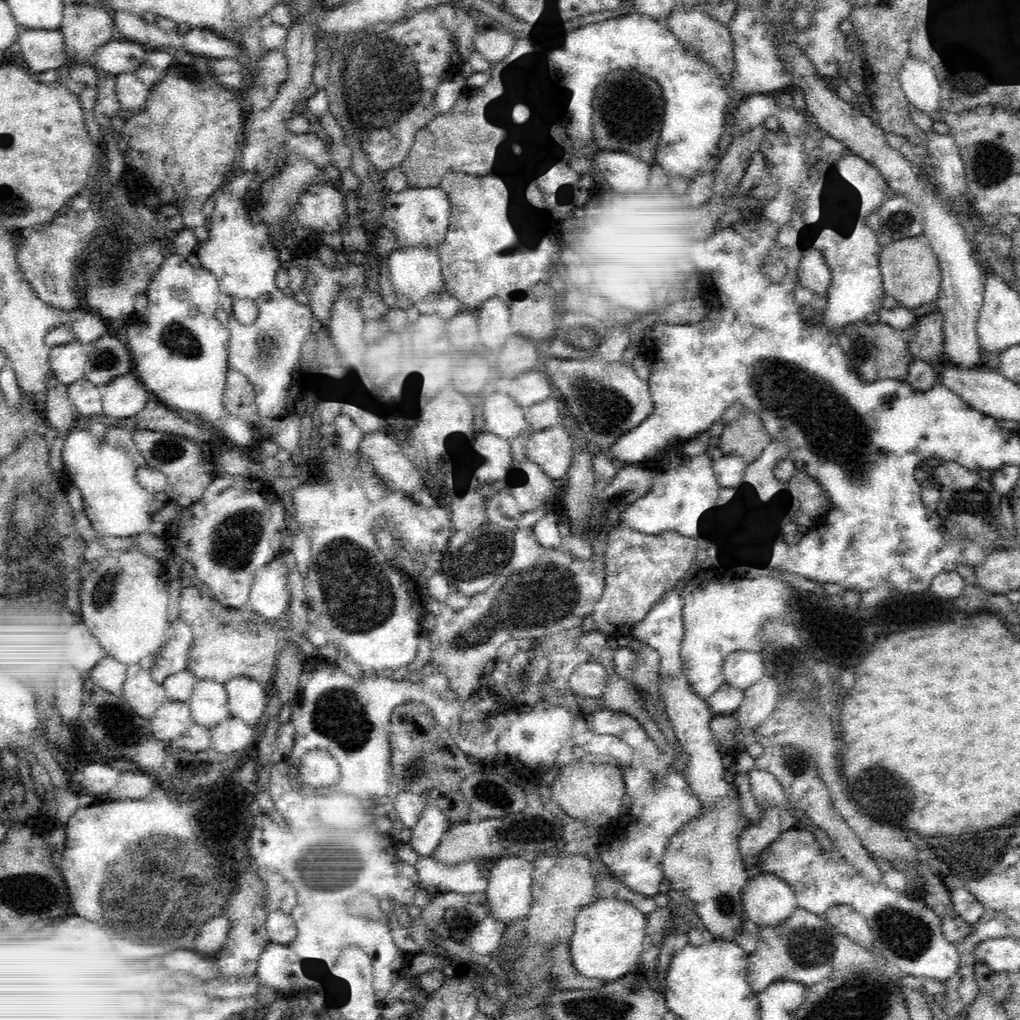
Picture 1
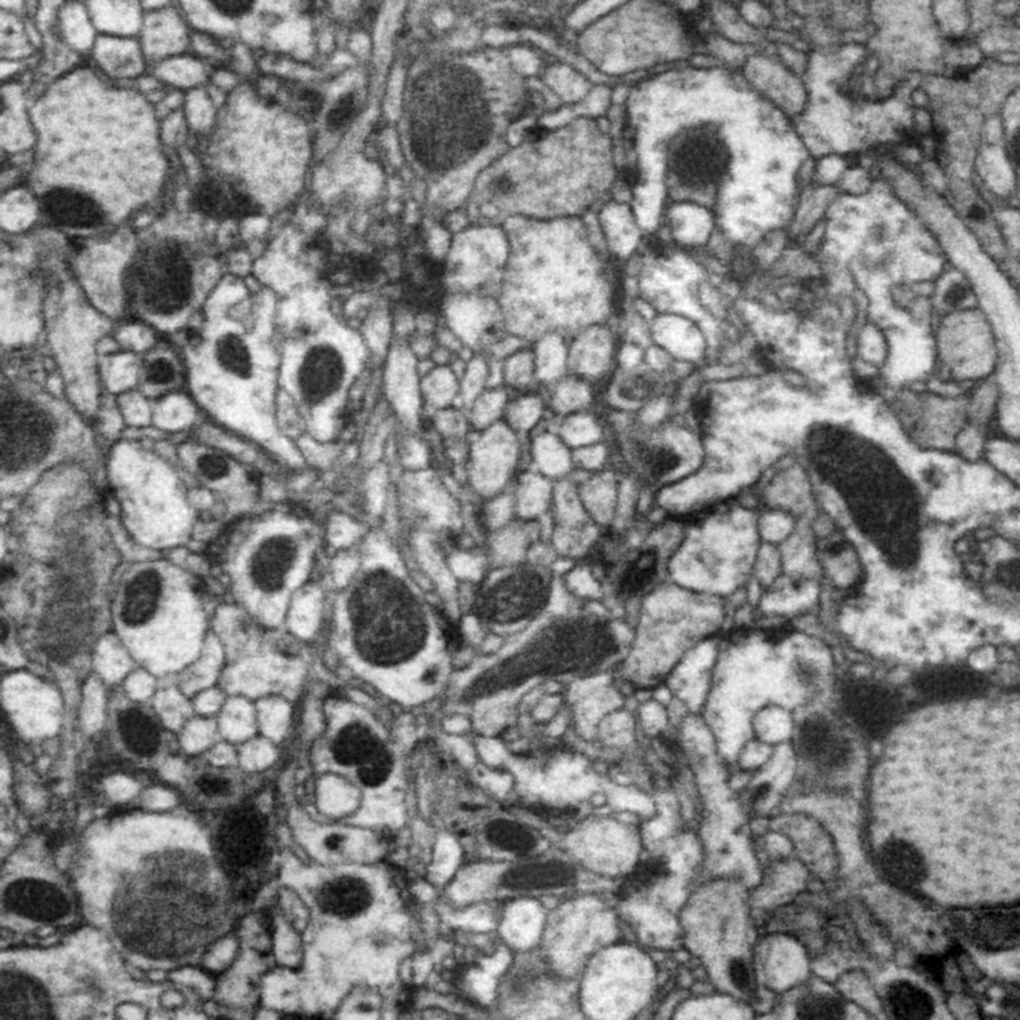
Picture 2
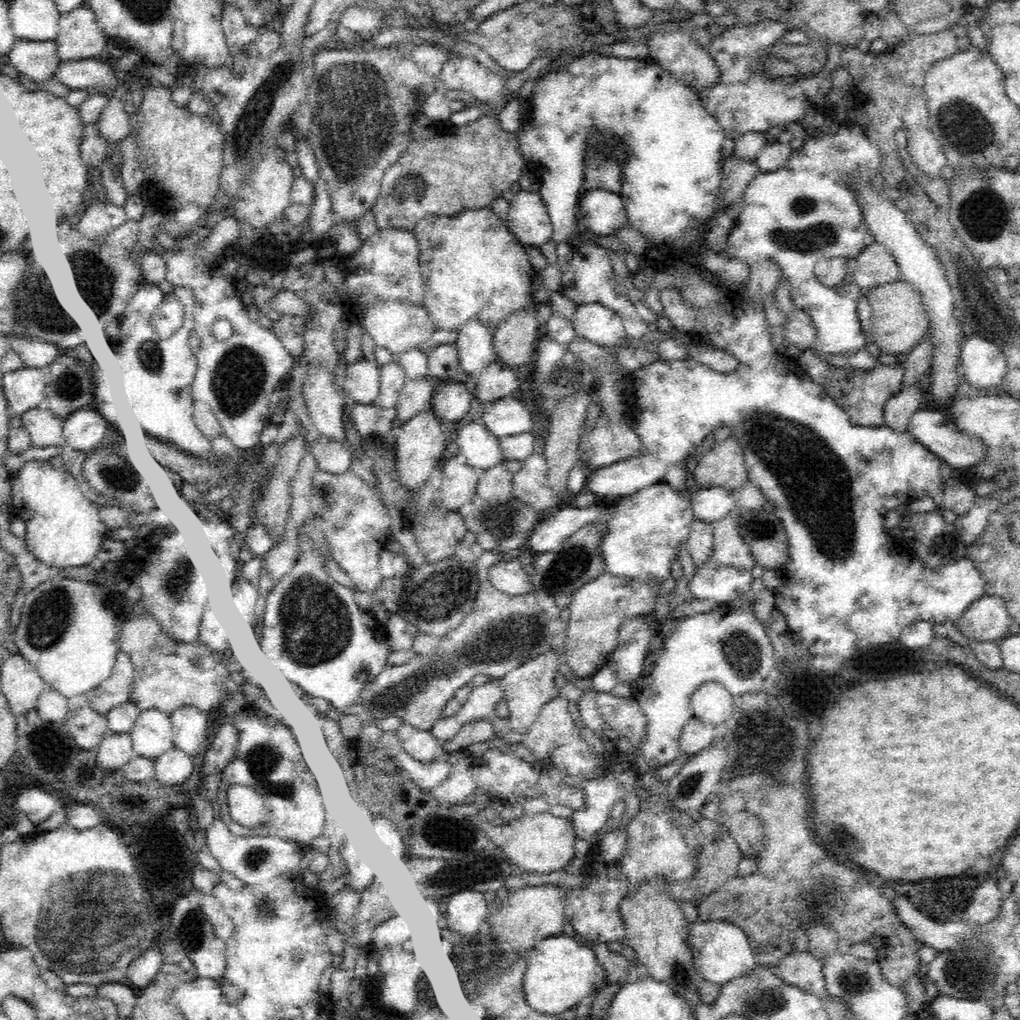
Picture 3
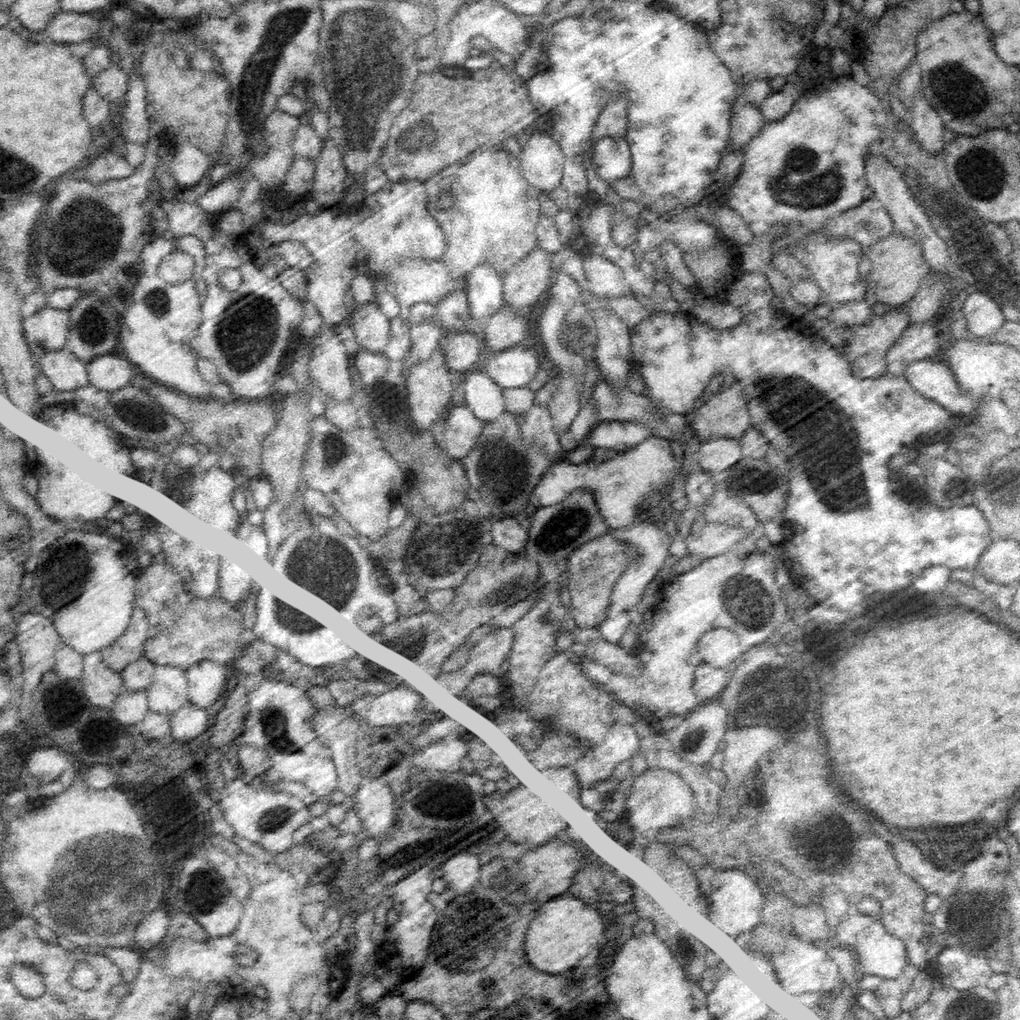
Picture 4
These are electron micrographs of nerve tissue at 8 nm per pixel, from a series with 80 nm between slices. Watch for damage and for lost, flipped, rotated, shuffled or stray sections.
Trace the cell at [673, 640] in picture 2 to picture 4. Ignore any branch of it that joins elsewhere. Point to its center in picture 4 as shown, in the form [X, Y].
[595, 569]

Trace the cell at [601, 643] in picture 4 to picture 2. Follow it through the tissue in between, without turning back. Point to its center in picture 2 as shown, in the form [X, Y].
[724, 830]

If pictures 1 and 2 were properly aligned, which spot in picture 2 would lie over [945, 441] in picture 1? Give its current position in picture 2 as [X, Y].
[988, 517]

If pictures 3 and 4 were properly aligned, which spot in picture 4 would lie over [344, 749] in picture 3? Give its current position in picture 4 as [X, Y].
[339, 716]

